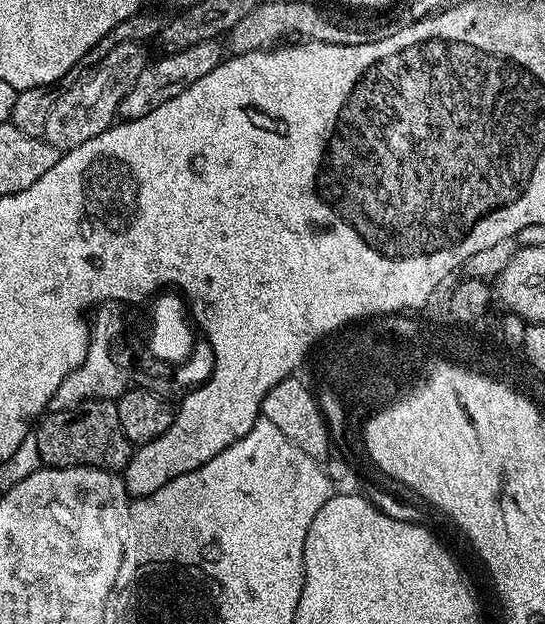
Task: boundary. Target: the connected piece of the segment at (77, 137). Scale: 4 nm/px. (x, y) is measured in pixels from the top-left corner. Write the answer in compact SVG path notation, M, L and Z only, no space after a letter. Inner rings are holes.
M125 41L108 55L87 77L82 77L63 97L55 104L50 114L44 137L59 150L75 149L80 143L88 143L88 139L96 139L104 130L115 124L114 117L123 108L126 96L134 85L134 80L141 75L148 64L145 44L136 41Z

